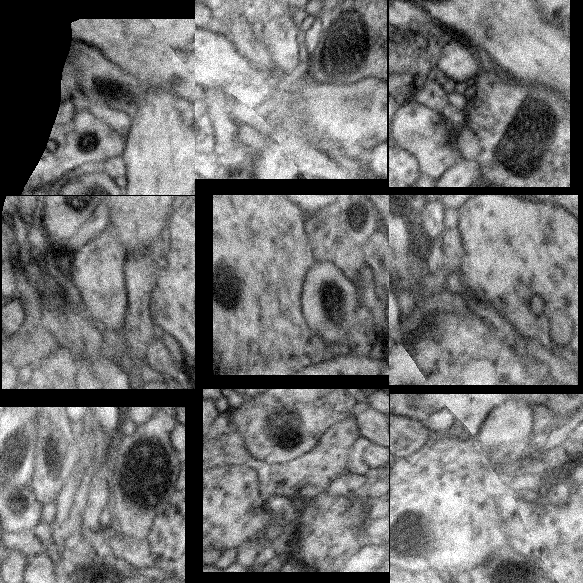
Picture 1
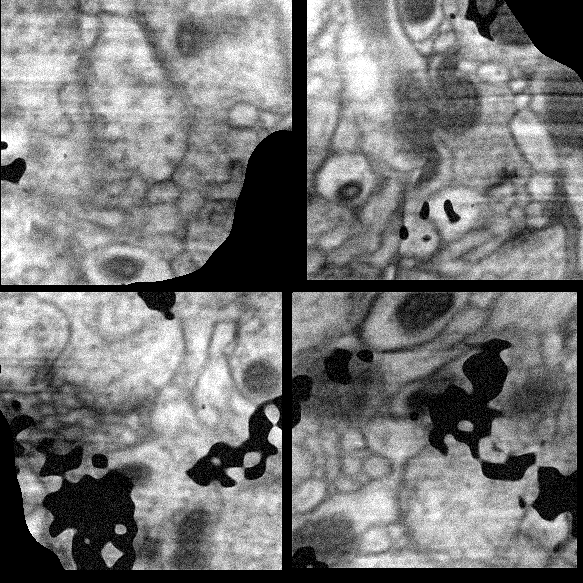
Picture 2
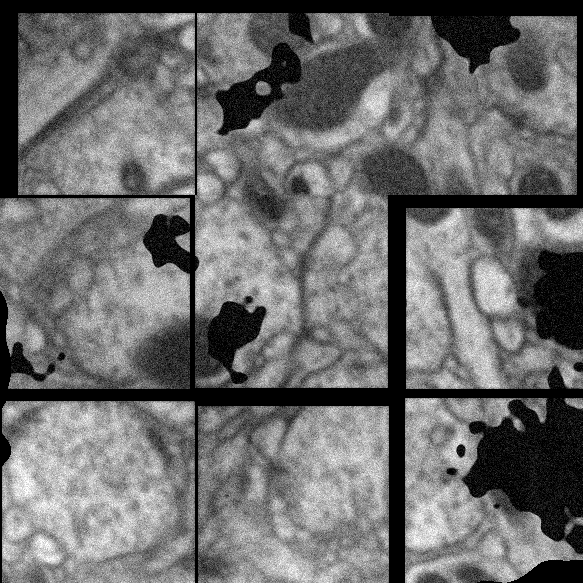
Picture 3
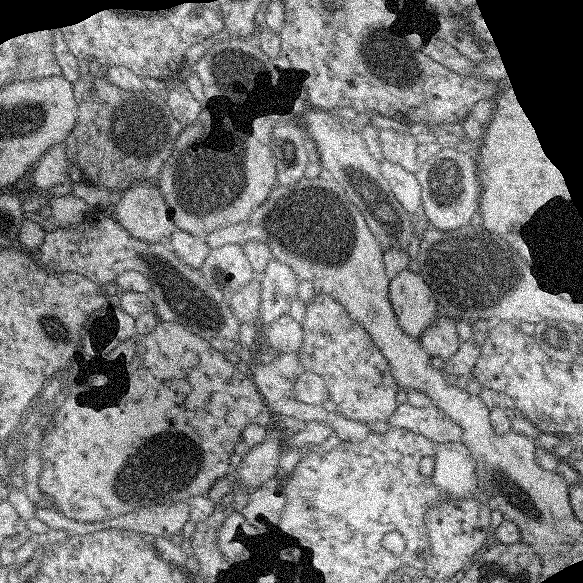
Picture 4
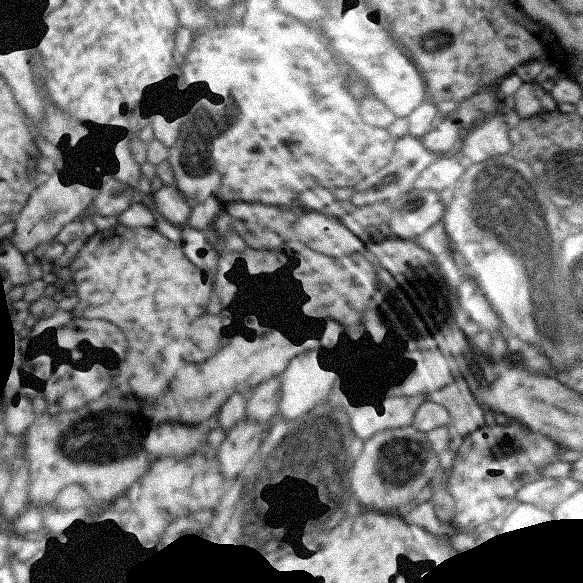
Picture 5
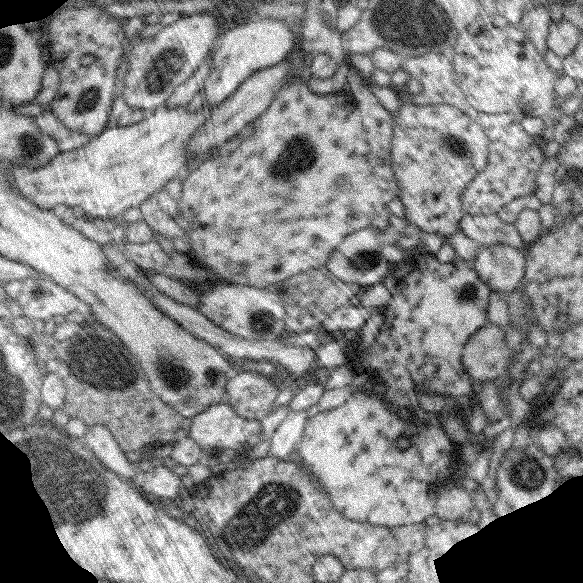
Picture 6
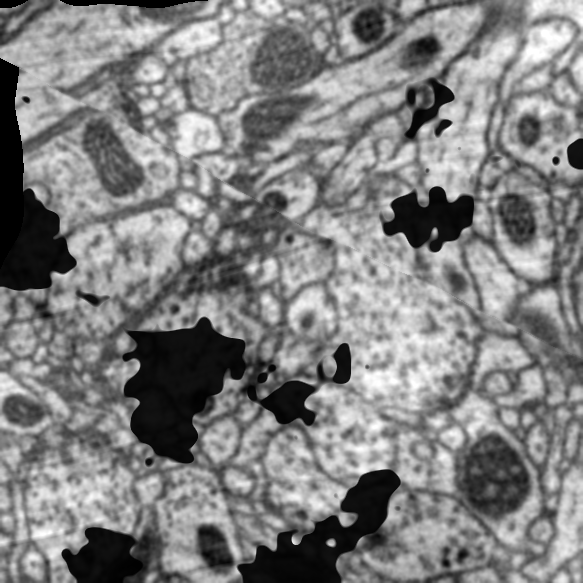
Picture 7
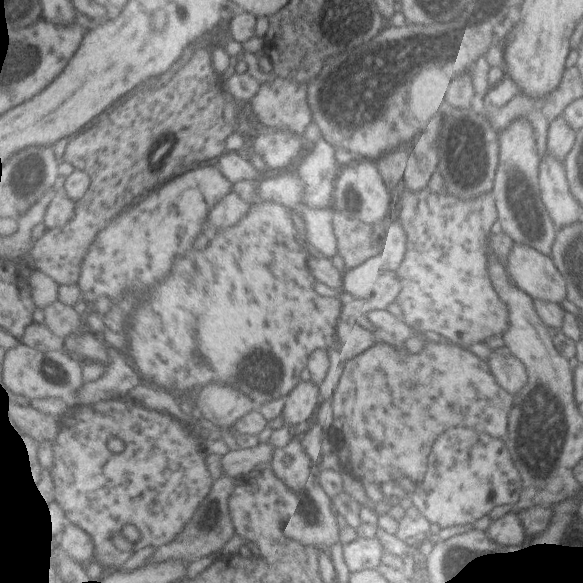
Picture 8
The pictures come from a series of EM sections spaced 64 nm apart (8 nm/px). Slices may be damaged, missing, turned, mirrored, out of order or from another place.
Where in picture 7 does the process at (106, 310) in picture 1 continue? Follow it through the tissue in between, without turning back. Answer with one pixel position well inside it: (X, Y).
(495, 281)

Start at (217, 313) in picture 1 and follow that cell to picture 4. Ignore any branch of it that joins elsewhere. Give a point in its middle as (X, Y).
(362, 379)

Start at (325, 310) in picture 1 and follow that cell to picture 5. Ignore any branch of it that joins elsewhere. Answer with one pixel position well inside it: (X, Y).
(317, 233)

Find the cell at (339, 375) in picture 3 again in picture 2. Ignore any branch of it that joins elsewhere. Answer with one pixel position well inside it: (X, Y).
(112, 377)

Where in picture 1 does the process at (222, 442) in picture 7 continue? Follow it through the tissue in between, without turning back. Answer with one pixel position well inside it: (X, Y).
(403, 436)

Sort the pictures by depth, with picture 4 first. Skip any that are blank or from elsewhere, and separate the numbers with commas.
4, 3, 5, 8, 2, 7, 6, 1

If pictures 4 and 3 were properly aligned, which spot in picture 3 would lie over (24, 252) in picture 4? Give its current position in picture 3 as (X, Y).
(145, 98)

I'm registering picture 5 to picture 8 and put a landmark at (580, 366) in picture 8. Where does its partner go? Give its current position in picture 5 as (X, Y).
(206, 434)

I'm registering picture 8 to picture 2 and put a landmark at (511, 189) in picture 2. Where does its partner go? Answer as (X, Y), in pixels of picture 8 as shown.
(256, 51)

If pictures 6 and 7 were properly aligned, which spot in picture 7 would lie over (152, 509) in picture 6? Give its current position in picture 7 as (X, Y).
(123, 52)

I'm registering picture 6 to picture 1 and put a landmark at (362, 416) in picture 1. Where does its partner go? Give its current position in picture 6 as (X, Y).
(475, 223)

